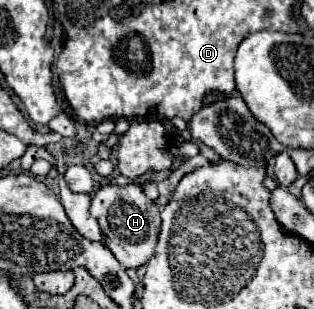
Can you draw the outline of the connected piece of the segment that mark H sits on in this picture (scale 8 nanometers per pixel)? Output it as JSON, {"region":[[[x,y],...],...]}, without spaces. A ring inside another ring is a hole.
{"region":[[[104,185],[92,195],[90,213],[96,217],[102,233],[104,245],[114,253],[122,267],[146,265],[154,255],[154,247],[158,241],[160,229],[160,209],[158,205],[148,199],[140,185]]]}

